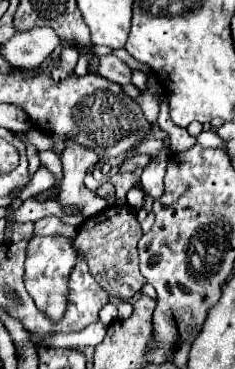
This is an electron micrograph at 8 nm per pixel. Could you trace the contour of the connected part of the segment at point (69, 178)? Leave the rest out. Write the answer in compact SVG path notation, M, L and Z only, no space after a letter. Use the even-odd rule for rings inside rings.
M65 137L63 143L65 143L63 153L61 153L63 181L61 181L61 195L57 201L61 203L61 207L79 205L81 213L85 217L91 217L93 213L99 215L107 207L107 201L97 197L93 191L89 191L83 185L87 167L95 165L99 161L99 155L95 151L71 141L71 137Z

